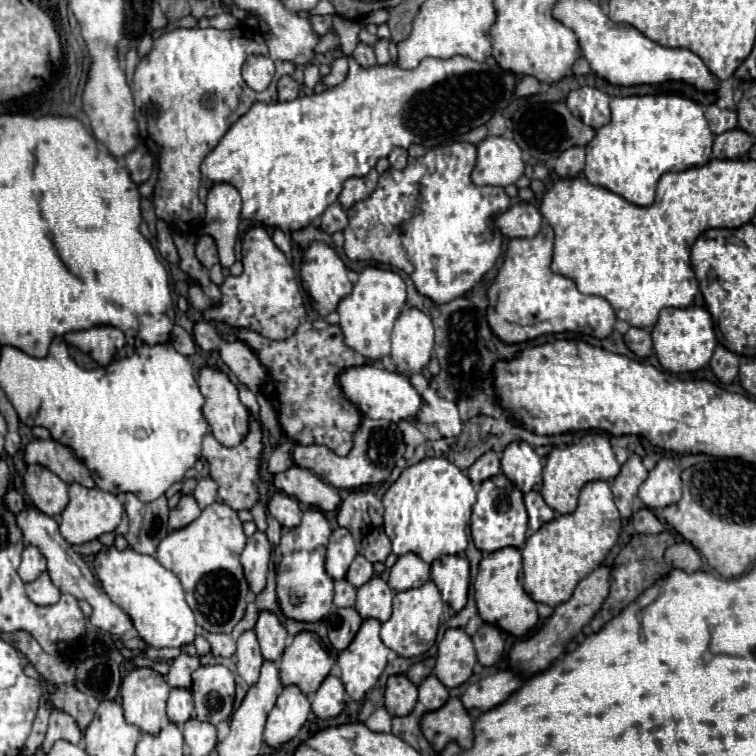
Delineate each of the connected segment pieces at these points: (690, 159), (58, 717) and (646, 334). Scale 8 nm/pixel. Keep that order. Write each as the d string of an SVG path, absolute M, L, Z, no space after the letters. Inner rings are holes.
M658 94L628 97L612 97L610 123L602 125L596 131L596 137L586 145L586 167L584 177L592 185L610 189L616 195L622 195L634 205L652 205L654 191L660 175L668 171L684 171L694 165L706 165L712 153L714 135L704 117L704 107L681 94Z
M52 709L50 725L48 725L48 733L42 743L42 749L48 753L54 745L54 741L58 741L58 739L66 739L66 741L72 741L74 745L78 745L82 741L82 731L72 715L64 713L62 709Z
M630 327L624 335L624 341L626 341L628 349L632 353L636 353L640 359L648 357L650 351L652 351L652 337L650 337L650 331L646 331L646 329Z

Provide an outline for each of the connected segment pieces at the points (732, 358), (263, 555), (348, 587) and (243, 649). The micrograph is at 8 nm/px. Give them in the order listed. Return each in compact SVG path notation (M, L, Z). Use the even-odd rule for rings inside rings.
M718 345L712 359L710 359L710 367L722 383L732 383L732 379L738 373L738 359L740 357L736 353L726 349L724 345Z
M256 531L252 537L248 537L248 543L240 555L244 575L250 583L252 593L260 593L266 585L266 575L268 575L268 563L270 563L270 543L266 539L266 533Z
M348 579L334 581L334 605L336 607L352 607L356 603L356 587L348 583Z
M252 629L244 631L238 637L238 647L236 647L236 667L238 667L238 675L248 683L254 685L256 677L260 673L260 665L262 665L264 657L260 653L258 641L256 641L256 633Z

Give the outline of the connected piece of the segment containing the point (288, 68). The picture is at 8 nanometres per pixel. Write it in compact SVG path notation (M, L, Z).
M274 61L274 67L276 67L276 75L274 75L274 81L272 81L270 91L276 91L276 81L278 81L282 75L292 75L292 73L294 73L294 65L288 63L288 61Z

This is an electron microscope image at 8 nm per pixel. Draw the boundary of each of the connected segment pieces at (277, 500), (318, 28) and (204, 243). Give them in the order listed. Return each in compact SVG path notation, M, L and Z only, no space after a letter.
M276 491L272 497L270 497L270 501L268 501L268 511L270 511L270 515L278 521L278 523L282 523L284 527L296 527L298 523L300 523L300 517L302 517L302 509L300 509L300 503L294 499L294 497L290 497L290 495L286 495L286 493L282 493L282 491Z
M308 15L308 19L310 19L310 23L312 23L312 31L314 31L318 37L326 35L326 33L332 29L330 15L326 15L326 17L320 17L320 15Z
M202 235L198 245L196 245L196 257L200 259L200 263L210 269L212 265L218 263L218 249L216 249L216 243L210 235Z

